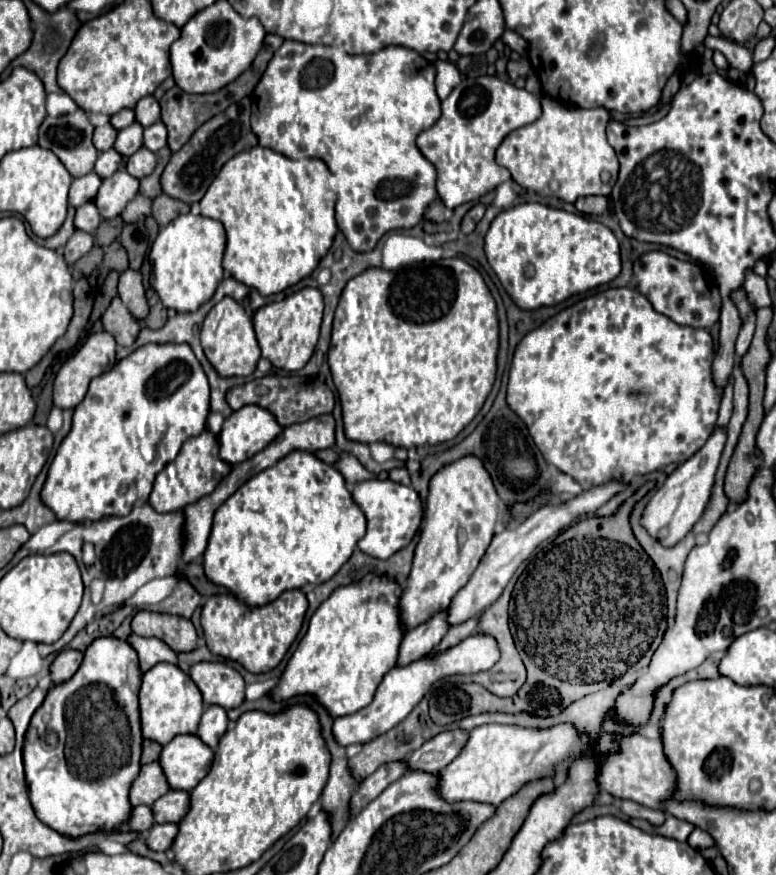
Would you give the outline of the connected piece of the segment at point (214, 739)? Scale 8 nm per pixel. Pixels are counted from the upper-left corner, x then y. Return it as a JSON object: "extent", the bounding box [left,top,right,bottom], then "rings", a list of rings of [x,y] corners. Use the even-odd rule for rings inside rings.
{"extent":[197,706,227,748],"rings":[[[209,706],[199,722],[199,730],[197,736],[209,746],[209,748],[217,748],[219,738],[225,734],[227,730],[227,712],[221,706]]]}

